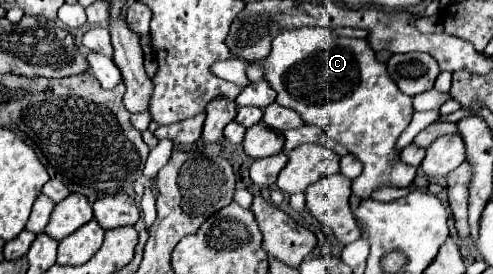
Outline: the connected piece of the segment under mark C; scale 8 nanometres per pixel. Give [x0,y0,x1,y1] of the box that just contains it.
[264,28,416,200]

